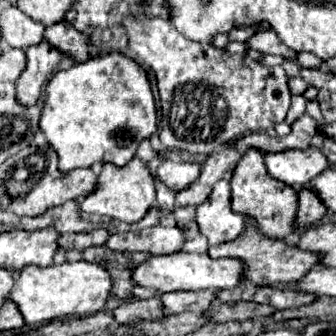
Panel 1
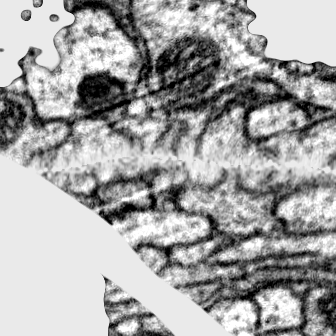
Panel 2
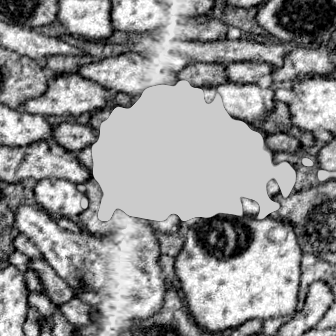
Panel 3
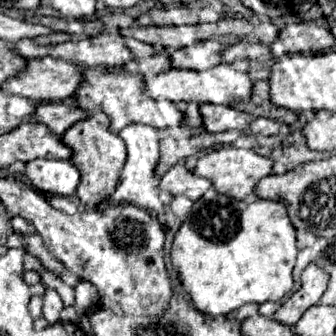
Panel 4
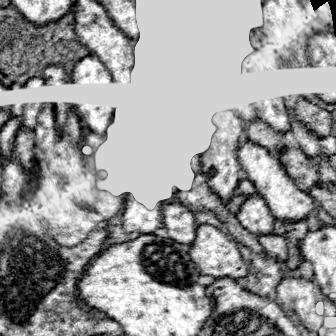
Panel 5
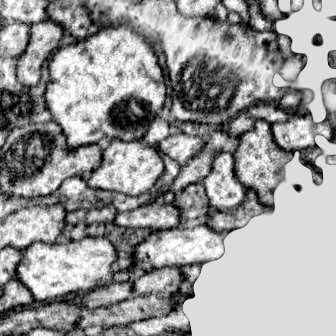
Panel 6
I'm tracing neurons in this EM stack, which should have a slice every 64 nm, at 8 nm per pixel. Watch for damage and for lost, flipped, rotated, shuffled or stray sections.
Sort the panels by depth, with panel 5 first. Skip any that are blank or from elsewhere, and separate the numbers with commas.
5, 3, 4, 2, 6, 1

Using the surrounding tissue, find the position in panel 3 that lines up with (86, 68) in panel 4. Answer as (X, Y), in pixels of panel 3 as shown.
(99, 91)

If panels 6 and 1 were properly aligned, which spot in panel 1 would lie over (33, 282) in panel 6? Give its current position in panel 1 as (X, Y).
(20, 307)

